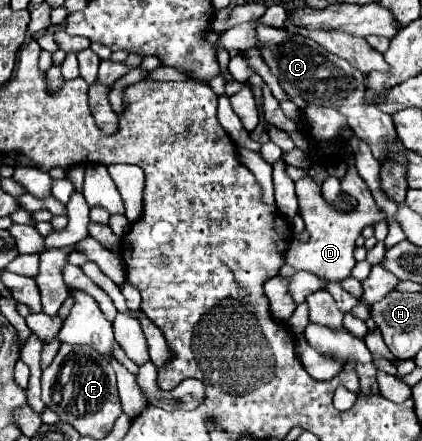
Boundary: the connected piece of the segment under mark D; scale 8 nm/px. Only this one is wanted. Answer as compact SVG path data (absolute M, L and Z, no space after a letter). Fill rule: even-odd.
M351 157L350 161L349 170L341 180L341 186L344 186L345 193L349 193L351 197L359 197L359 205L357 205L357 209L353 209L349 213L341 213L335 217L333 215L317 215L315 181L311 177L305 177L305 179L295 183L295 191L297 191L297 199L299 199L299 211L301 211L301 217L305 221L305 229L309 231L309 241L307 243L293 243L285 253L285 261L289 265L293 265L295 269L315 273L327 281L343 281L347 275L351 275L351 269L355 265L355 257L353 257L355 239L361 235L361 231L365 227L387 221L387 215L377 207L369 187L359 177L354 157ZM333 221L335 221L335 225L333 225Z

